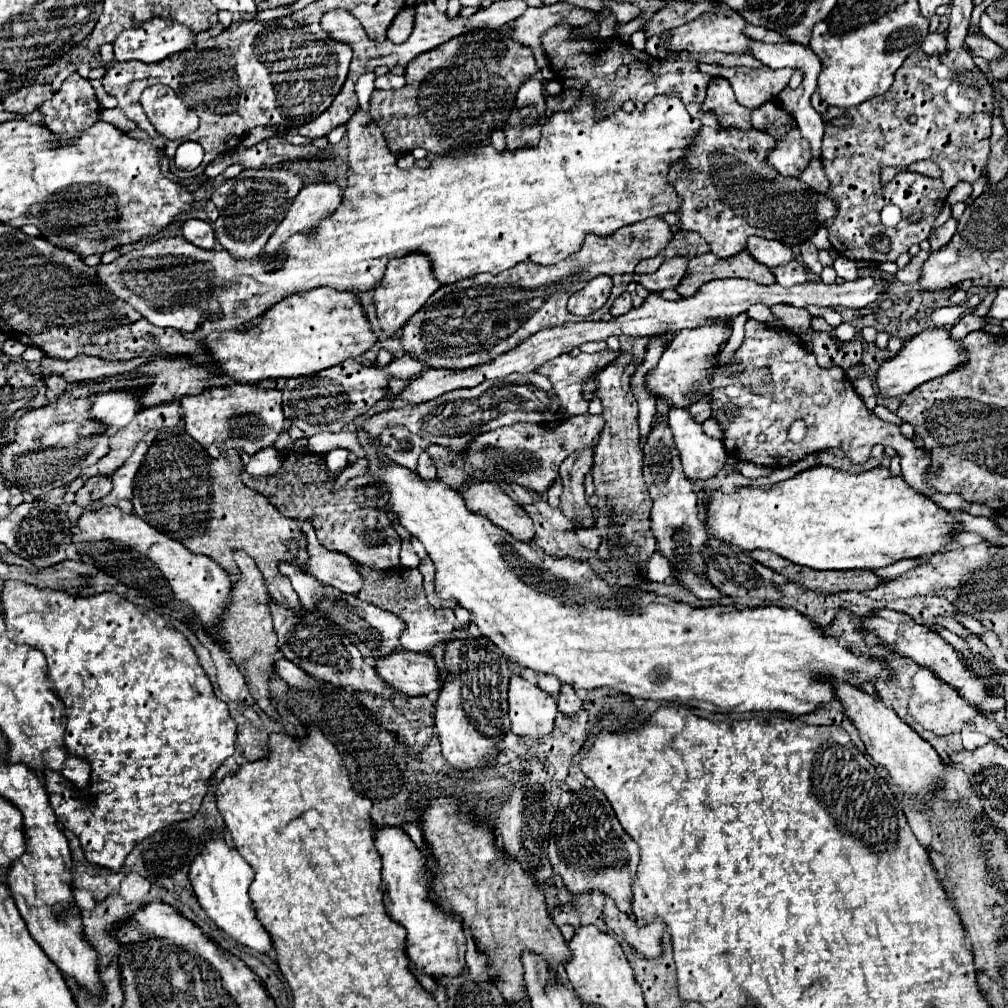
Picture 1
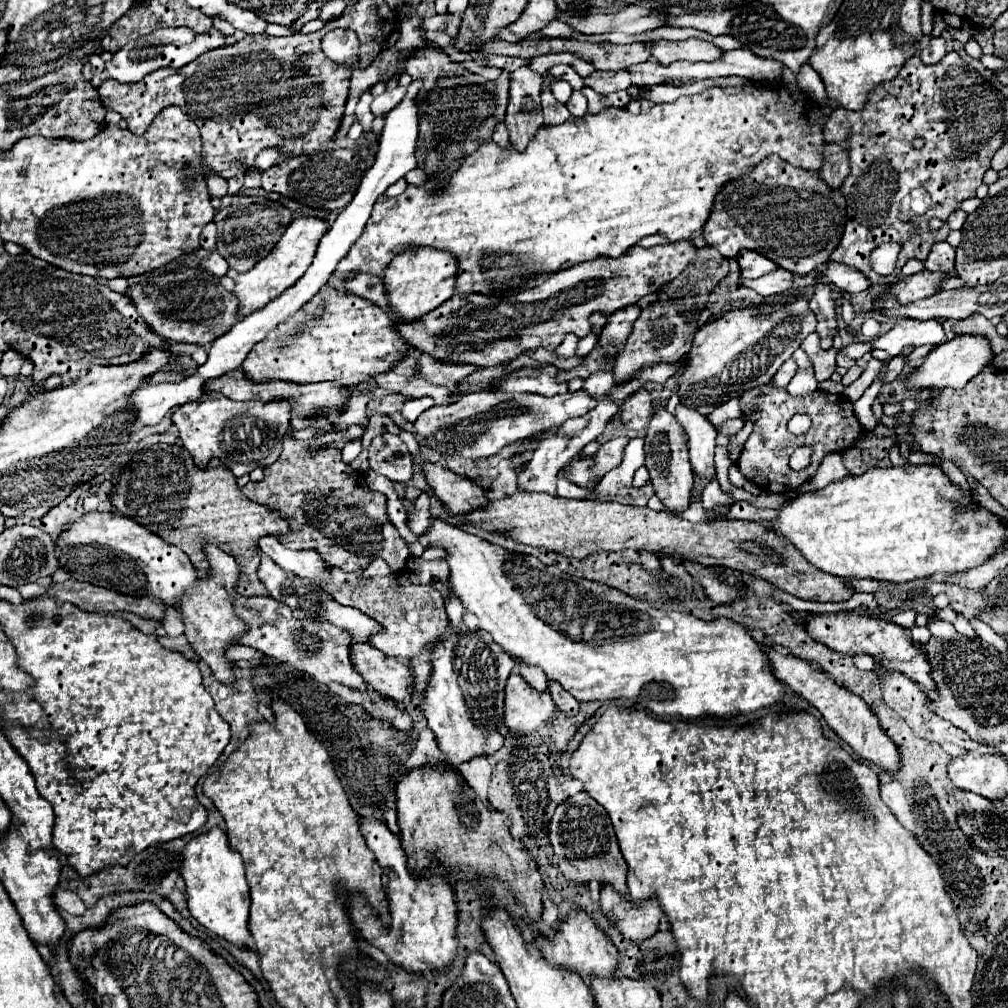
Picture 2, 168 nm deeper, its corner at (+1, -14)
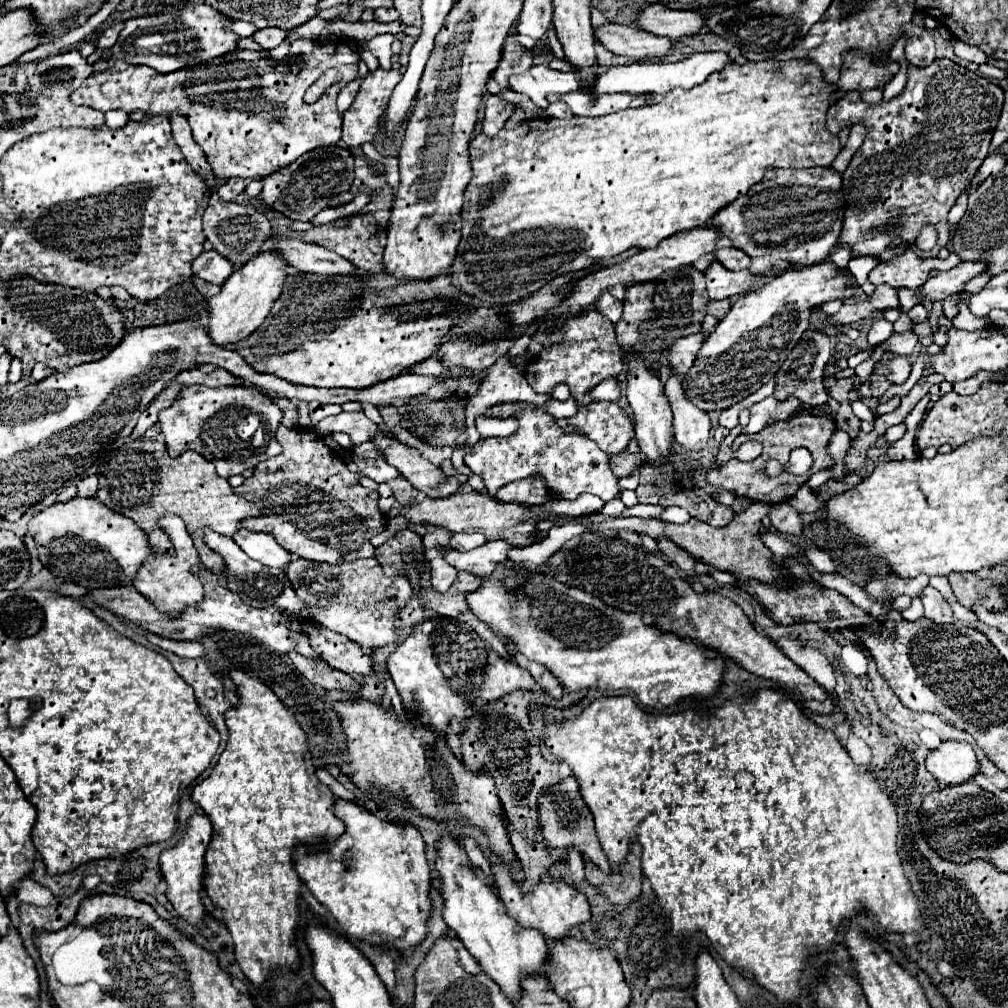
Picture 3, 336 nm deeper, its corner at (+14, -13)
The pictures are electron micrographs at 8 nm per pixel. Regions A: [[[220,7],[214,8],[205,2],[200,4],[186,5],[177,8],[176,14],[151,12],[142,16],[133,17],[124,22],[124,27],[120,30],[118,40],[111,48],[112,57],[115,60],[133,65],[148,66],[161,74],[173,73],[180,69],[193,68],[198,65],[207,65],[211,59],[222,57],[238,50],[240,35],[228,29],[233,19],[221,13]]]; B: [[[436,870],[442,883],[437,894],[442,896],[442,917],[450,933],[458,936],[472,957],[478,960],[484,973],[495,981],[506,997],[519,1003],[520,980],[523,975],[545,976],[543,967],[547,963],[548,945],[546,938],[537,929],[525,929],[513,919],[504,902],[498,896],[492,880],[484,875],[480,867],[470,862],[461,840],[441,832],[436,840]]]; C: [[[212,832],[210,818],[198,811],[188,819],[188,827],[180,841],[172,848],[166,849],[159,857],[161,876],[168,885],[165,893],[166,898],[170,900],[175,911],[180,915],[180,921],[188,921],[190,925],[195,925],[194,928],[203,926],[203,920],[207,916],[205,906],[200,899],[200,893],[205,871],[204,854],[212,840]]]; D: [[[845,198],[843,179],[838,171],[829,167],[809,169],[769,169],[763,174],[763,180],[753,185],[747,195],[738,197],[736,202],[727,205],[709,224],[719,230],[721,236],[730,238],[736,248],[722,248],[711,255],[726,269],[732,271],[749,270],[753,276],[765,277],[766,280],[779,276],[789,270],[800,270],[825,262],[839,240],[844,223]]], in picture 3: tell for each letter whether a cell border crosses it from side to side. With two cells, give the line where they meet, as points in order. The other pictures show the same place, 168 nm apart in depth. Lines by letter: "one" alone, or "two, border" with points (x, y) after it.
A: one
B: one
C: one
D: two, border (736, 248), (740, 248), (750, 259), (749, 269)

